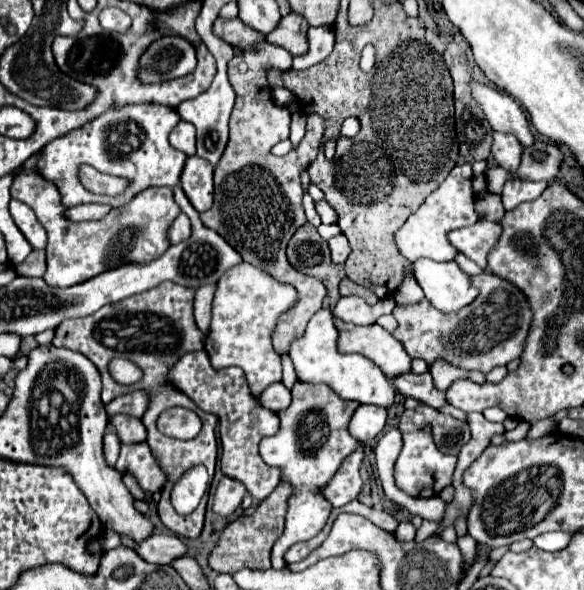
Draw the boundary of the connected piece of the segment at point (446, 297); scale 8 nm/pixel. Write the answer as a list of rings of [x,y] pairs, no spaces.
[[[418,259],[414,263],[414,275],[424,289],[426,299],[440,311],[458,311],[466,307],[478,295],[478,289],[470,283],[470,277],[460,267],[450,263],[438,263],[430,259]]]

